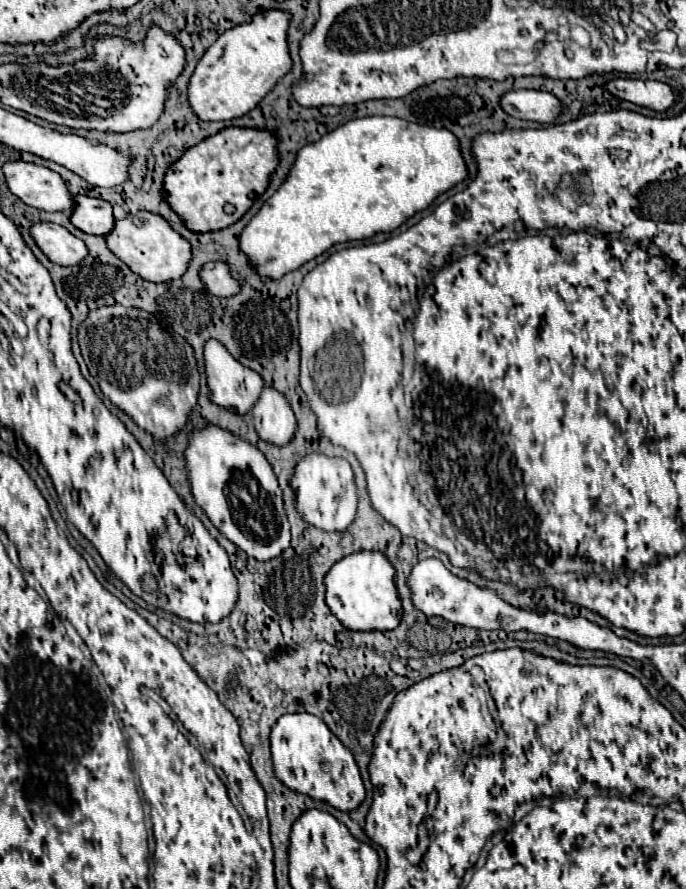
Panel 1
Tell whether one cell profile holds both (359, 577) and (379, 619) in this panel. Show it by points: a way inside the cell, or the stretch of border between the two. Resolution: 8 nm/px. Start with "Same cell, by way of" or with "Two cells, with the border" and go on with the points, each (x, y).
Same cell, by way of (366, 598)

